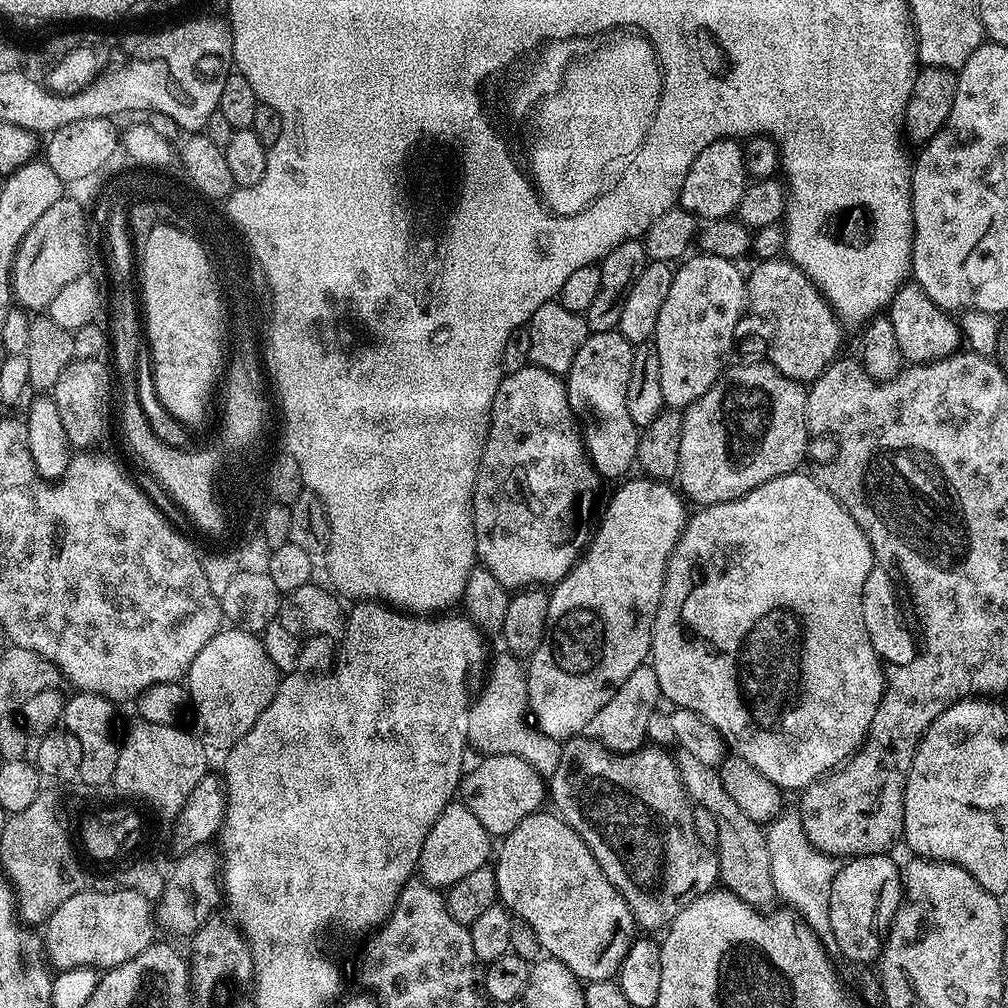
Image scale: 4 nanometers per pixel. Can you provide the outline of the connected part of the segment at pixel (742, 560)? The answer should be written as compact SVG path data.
M800 470L788 472L784 476L774 478L762 486L750 490L745 496L740 496L738 499L731 500L730 502L709 504L696 510L693 516L691 513L687 517L684 532L680 535L680 541L676 543L672 551L672 556L668 559L668 573L664 579L662 598L660 599L658 614L654 618L654 626L652 627L652 650L650 653L650 666L654 670L654 674L658 674L658 686L660 687L661 697L667 703L669 700L669 705L677 708L685 708L702 717L721 736L725 745L730 749L731 755L741 756L746 762L750 762L750 765L754 766L756 770L760 771L762 775L765 775L770 782L776 784L781 790L787 790L787 788L797 788L797 790L809 788L811 784L815 784L817 780L824 779L828 773L837 771L841 765L851 760L852 756L860 750L865 740L868 739L868 731L874 722L874 714L878 710L886 687L886 668L881 658L874 652L874 647L872 647L870 642L870 635L868 635L866 630L865 619L863 618L863 587L866 576L870 574L874 567L872 547L868 545L866 534L862 534L858 522L854 522L854 518L850 518L847 510L831 494L825 492L824 487L816 479L811 475L803 476L802 473L803 471Z

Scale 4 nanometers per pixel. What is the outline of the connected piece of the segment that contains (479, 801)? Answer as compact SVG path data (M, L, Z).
M502 754L501 756L485 755L476 769L463 777L458 793L459 799L468 807L470 814L486 826L488 835L503 838L530 814L541 811L543 800L546 800L546 780L530 762L517 756Z

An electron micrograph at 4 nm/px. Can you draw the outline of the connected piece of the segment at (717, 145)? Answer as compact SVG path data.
M736 138L715 140L702 150L702 154L698 154L698 158L694 158L694 166L686 170L686 182L682 182L678 204L704 222L731 217L739 209L742 194L749 183L750 175L741 141Z

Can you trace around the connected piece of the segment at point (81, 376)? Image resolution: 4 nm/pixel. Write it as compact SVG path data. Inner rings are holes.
M103 359L78 360L71 364L58 378L56 387L51 389L50 397L57 404L59 417L63 429L69 439L71 447L76 450L88 450L91 444L96 444L104 436L108 428L108 403L114 392L114 376L109 365Z

